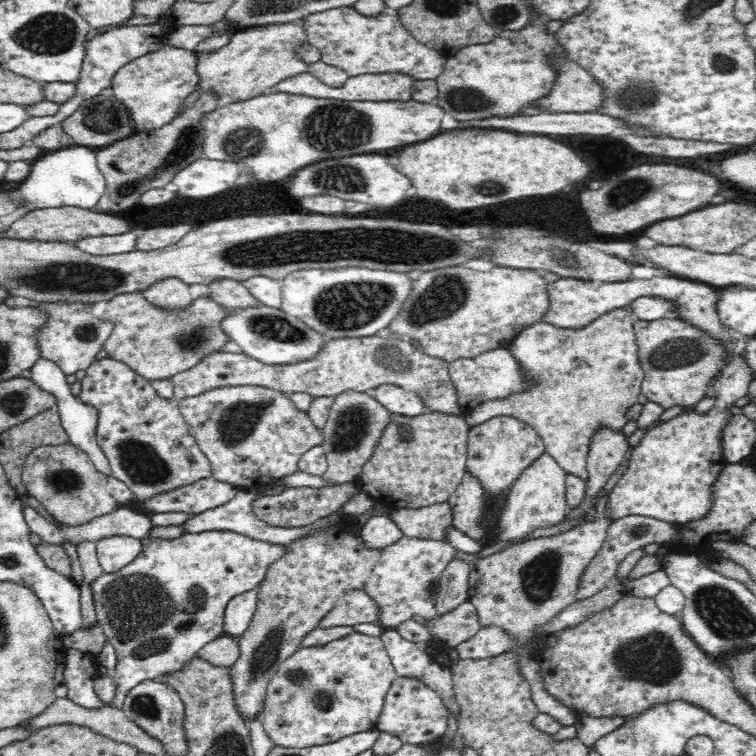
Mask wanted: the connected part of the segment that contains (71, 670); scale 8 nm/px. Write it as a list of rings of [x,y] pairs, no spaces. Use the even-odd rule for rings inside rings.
[[[66,649],[62,669],[63,683],[68,687],[67,698],[86,709],[101,709],[108,705],[95,691],[94,660],[91,653]]]

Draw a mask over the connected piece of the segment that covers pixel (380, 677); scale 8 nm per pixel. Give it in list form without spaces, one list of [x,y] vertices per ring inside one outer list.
[[[354,633],[350,636],[333,640],[328,644],[302,647],[300,650],[296,651],[296,654],[300,654],[300,660],[302,660],[302,662],[300,662],[300,670],[298,670],[298,668],[290,668],[290,662],[288,662],[288,670],[290,671],[285,674],[280,674],[280,672],[276,671],[276,674],[274,673],[274,676],[272,675],[270,677],[267,686],[267,692],[263,702],[263,727],[266,731],[266,734],[268,734],[268,736],[270,736],[272,739],[272,742],[274,742],[274,745],[291,748],[309,748],[322,746],[334,743],[342,738],[351,737],[357,732],[369,731],[375,728],[377,724],[377,718],[382,712],[386,693],[388,692],[392,682],[394,682],[394,678],[397,676],[397,672],[391,663],[391,658],[388,656],[384,641],[381,639],[381,637],[368,636],[367,634],[362,633]]]

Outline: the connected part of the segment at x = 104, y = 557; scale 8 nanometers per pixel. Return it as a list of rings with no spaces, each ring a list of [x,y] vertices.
[[[104,536],[95,543],[100,566],[106,573],[118,572],[142,551],[141,540],[128,536]]]

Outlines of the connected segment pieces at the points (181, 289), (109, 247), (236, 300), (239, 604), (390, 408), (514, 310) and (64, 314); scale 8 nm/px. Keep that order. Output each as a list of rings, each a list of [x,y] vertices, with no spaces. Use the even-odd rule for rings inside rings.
[[[168,278],[153,286],[147,288],[143,292],[143,296],[155,308],[161,310],[189,310],[194,306],[194,298],[190,294],[190,287],[182,280],[176,278]]]
[[[138,230],[118,235],[86,237],[74,243],[80,250],[91,255],[124,255],[137,250]]]
[[[222,278],[210,282],[205,287],[205,296],[218,305],[230,309],[259,306],[259,301],[250,295],[242,281]]]
[[[257,589],[235,596],[225,610],[223,634],[238,636],[246,632],[257,609]]]
[[[383,384],[371,390],[375,400],[390,414],[418,416],[432,412],[418,392],[410,392],[398,385]]]
[[[452,266],[422,272],[414,281],[414,290],[402,312],[391,322],[394,335],[417,340],[418,347],[428,356],[451,363],[458,359],[476,358],[485,352],[510,346],[518,334],[538,324],[550,308],[550,286],[545,276],[533,269],[494,266],[488,272],[476,272],[466,266]]]
[[[54,302],[42,303],[49,314],[46,328],[40,334],[38,347],[41,356],[56,363],[67,375],[86,370],[95,360],[110,337],[114,326],[110,321],[93,316],[86,303]]]

